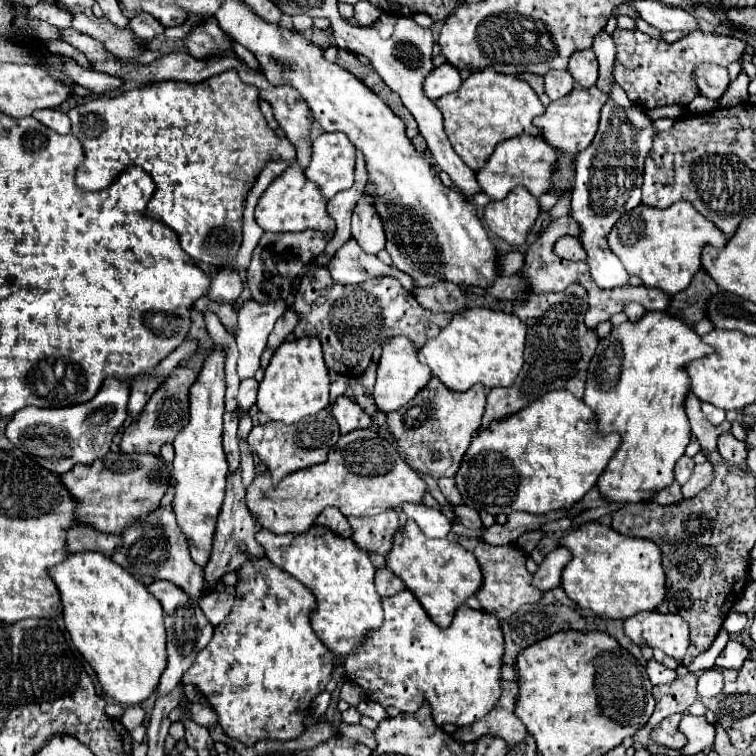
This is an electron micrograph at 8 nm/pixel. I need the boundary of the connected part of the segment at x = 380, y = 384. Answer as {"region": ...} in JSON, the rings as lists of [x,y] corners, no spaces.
{"region":[[[406,336],[392,338],[390,342],[384,344],[382,358],[378,362],[378,378],[374,384],[374,402],[378,410],[384,414],[396,412],[398,408],[402,408],[406,402],[410,402],[416,396],[416,392],[430,380],[430,376],[432,376],[430,368],[418,362],[416,350],[410,344],[410,340],[406,340]]]}

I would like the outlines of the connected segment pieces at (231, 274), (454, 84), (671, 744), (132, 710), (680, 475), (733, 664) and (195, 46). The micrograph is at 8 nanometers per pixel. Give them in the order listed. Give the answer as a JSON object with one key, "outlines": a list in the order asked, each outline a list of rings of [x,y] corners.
{"outlines":[[[[220,268],[210,278],[208,298],[214,302],[234,302],[242,294],[242,280],[236,270]]],[[[442,64],[438,68],[432,68],[430,74],[424,80],[424,94],[434,102],[444,94],[456,92],[462,84],[462,78],[458,74],[458,70],[452,64]]],[[[674,714],[674,716],[664,718],[662,724],[652,730],[652,738],[658,744],[664,744],[668,748],[676,750],[682,749],[687,744],[687,739],[678,728],[680,720],[681,714]]],[[[128,706],[126,712],[124,712],[124,716],[122,716],[122,724],[130,732],[134,726],[142,724],[144,718],[146,718],[146,710],[142,706]]],[[[682,456],[678,462],[676,462],[676,482],[680,486],[684,486],[688,482],[688,478],[692,476],[692,470],[694,470],[694,460],[688,458],[688,456]]],[[[730,640],[728,646],[722,650],[722,654],[716,658],[716,666],[728,668],[728,670],[738,670],[738,668],[742,668],[746,658],[750,658],[750,650],[744,644]]],[[[210,16],[208,20],[196,24],[184,38],[182,38],[184,46],[188,48],[188,52],[194,58],[200,56],[208,56],[216,50],[226,50],[232,48],[232,42],[224,36],[224,32],[220,30],[220,26],[216,24],[214,16]]]]}

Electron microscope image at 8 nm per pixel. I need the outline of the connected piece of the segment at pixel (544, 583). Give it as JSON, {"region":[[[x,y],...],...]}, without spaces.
{"region":[[[556,548],[554,552],[550,552],[544,562],[538,566],[538,572],[534,574],[532,578],[532,584],[536,588],[540,588],[542,592],[554,588],[560,584],[560,576],[562,576],[562,570],[566,568],[566,564],[572,560],[570,558],[570,550],[568,548]]]}

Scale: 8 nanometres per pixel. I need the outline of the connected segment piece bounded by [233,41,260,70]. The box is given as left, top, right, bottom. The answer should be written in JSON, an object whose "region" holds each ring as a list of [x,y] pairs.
{"region":[[[233,42],[234,53],[243,61],[247,66],[250,66],[253,70],[259,70],[260,65],[255,56],[244,46],[237,42]]]}

